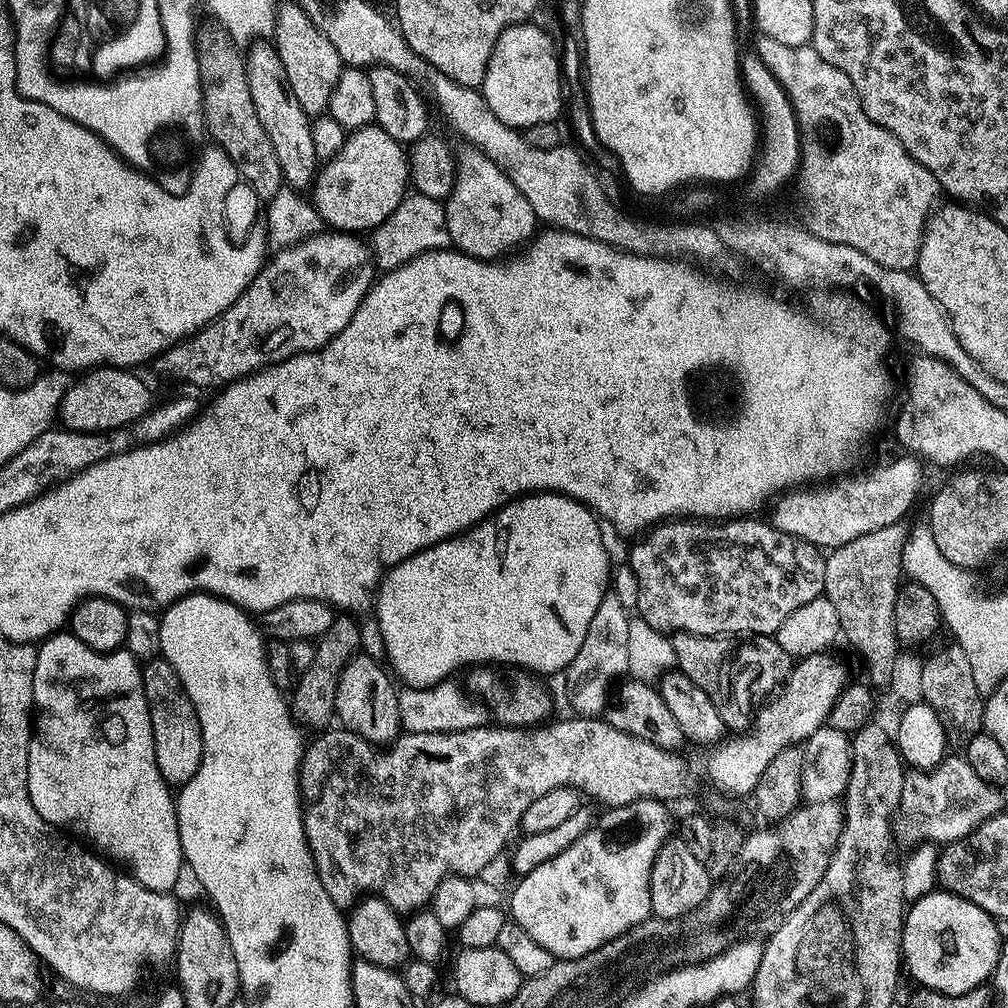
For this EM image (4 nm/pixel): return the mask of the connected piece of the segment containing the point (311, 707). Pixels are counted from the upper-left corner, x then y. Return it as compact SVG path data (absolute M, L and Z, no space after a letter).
M348 614L337 615L326 634L317 639L312 658L303 672L297 677L295 686L290 694L290 711L297 725L315 730L327 727L328 720L333 719L336 706L338 678L342 670L357 655L362 644L362 630L348 616Z

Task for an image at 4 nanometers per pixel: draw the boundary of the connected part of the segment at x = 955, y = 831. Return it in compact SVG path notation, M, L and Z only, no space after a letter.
M948 756L933 770L912 768L906 776L892 825L895 841L907 848L921 843L942 846L960 840L1002 810L1001 791L982 781L965 757Z

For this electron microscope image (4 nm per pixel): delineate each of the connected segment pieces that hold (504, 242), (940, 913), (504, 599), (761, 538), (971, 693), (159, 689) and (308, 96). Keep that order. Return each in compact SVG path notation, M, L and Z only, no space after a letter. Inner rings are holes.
M465 147L455 149L456 181L447 200L443 201L448 238L467 256L492 260L509 253L506 251L522 240L529 241L537 231L538 221L530 202L526 202L522 190L514 186L508 174L481 148Z
M933 890L907 909L904 917L904 947L902 964L921 989L941 992L947 996L966 994L981 987L991 977L998 962L1002 933L996 929L997 921L986 910L974 906L974 902L955 896L952 892Z
M538 492L511 500L491 518L481 520L467 532L461 532L459 536L451 536L448 540L433 544L431 548L423 548L400 564L387 569L380 581L374 608L376 604L376 620L380 623L377 624L378 630L382 634L387 663L392 663L391 671L397 677L400 675L405 680L403 683L410 688L430 688L434 684L447 681L451 677L448 676L451 672L456 672L459 668L460 672L473 665L512 664L511 666L517 669L525 669L533 674L563 673L578 654L579 647L582 646L590 627L590 620L610 588L608 548L604 545L604 536L600 533L600 528L602 529L601 521L586 505L571 500L569 496L562 496L558 492Z
M677 518L661 522L647 534L641 535L637 539L641 540L633 546L632 553L626 558L626 564L637 576L638 602L635 611L638 616L654 630L663 634L689 632L703 636L731 636L733 634L772 636L778 630L778 626L782 626L782 622L786 622L786 618L790 614L794 614L794 610L798 610L798 606L806 606L806 602L810 602L823 593L823 575L826 574L825 557L822 555L821 549L810 542L783 533L782 530L774 528L771 523L765 522L763 524L762 521L756 519L760 518L733 518L727 522L697 522L691 518Z
M959 646L944 648L922 664L922 696L923 703L936 712L940 719L947 739L967 742L981 731L984 723L985 697L974 686L974 674L970 671L970 658L967 652Z
M153 658L147 661L143 665L142 675L146 702L150 710L154 734L154 758L158 762L158 770L170 786L183 786L190 782L190 778L194 778L204 753L198 714L186 690L180 685L174 666L170 666L168 660Z
M289 2L277 7L274 43L278 58L282 58L282 70L286 70L290 90L294 90L294 98L298 98L298 106L302 106L309 118L323 113L342 71L342 61L338 50L334 50L334 42L326 38L319 23L308 15L305 8Z

